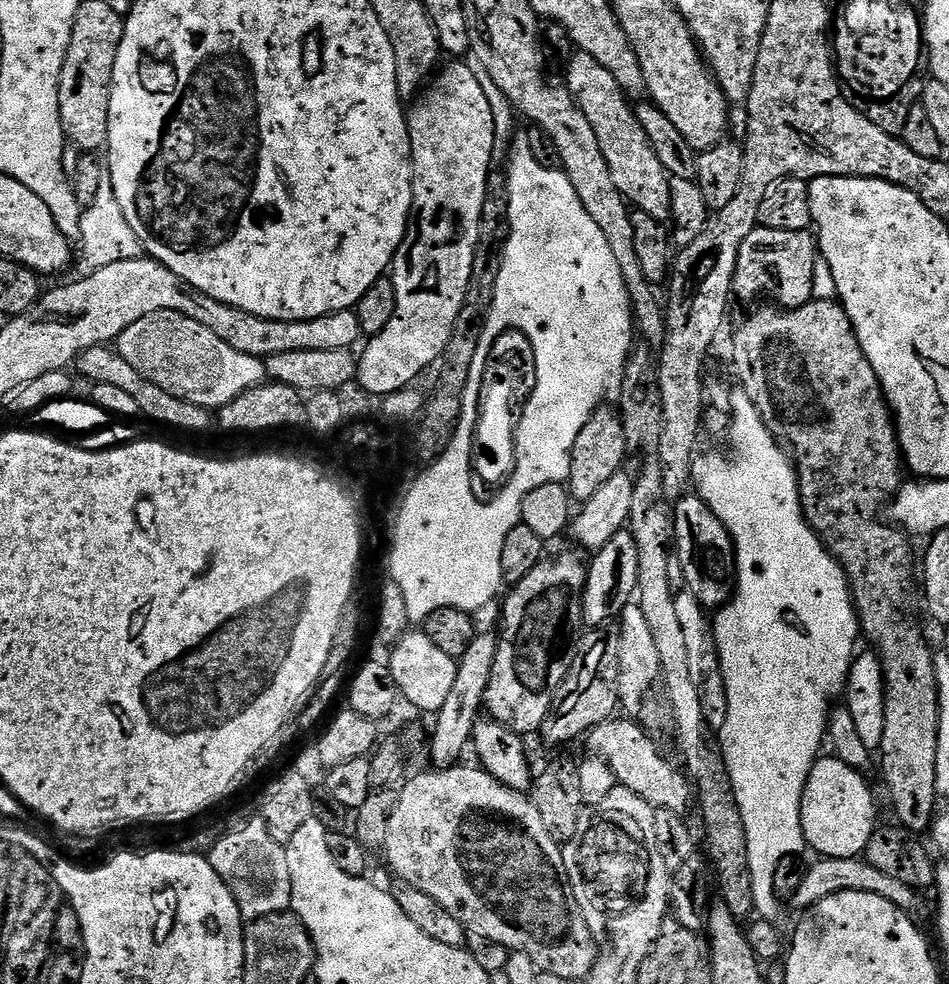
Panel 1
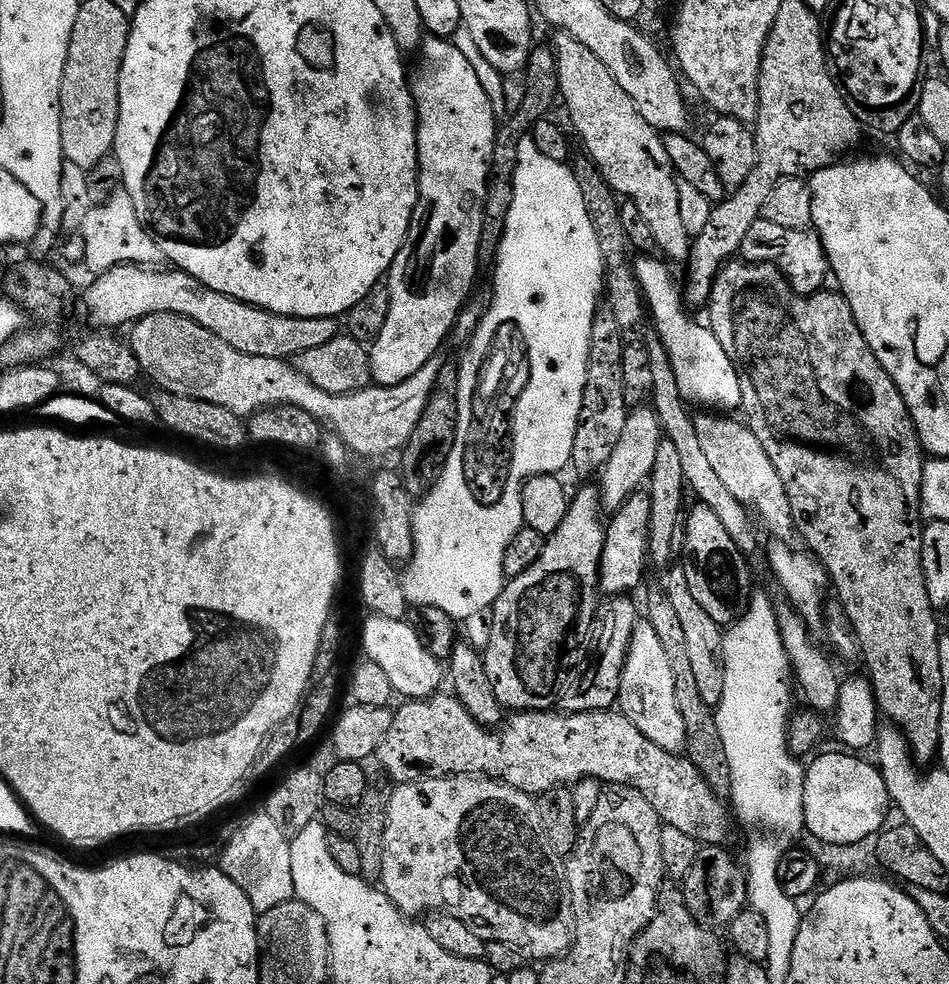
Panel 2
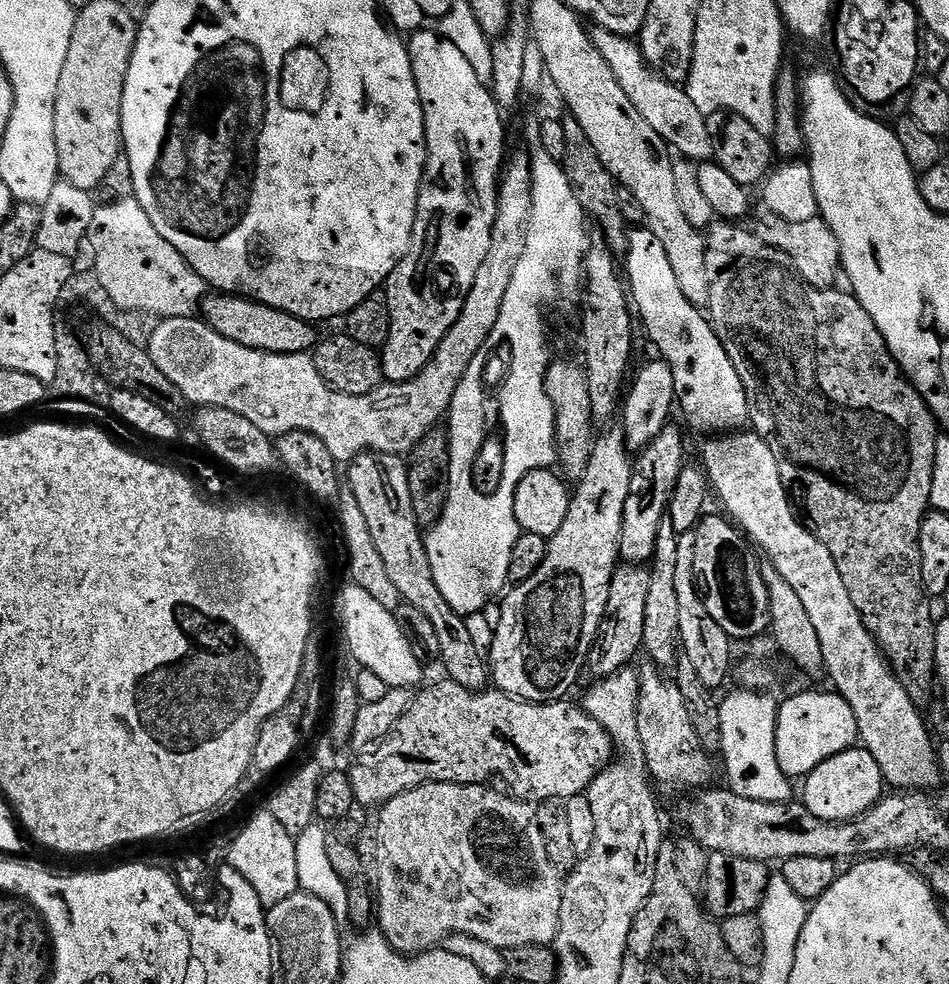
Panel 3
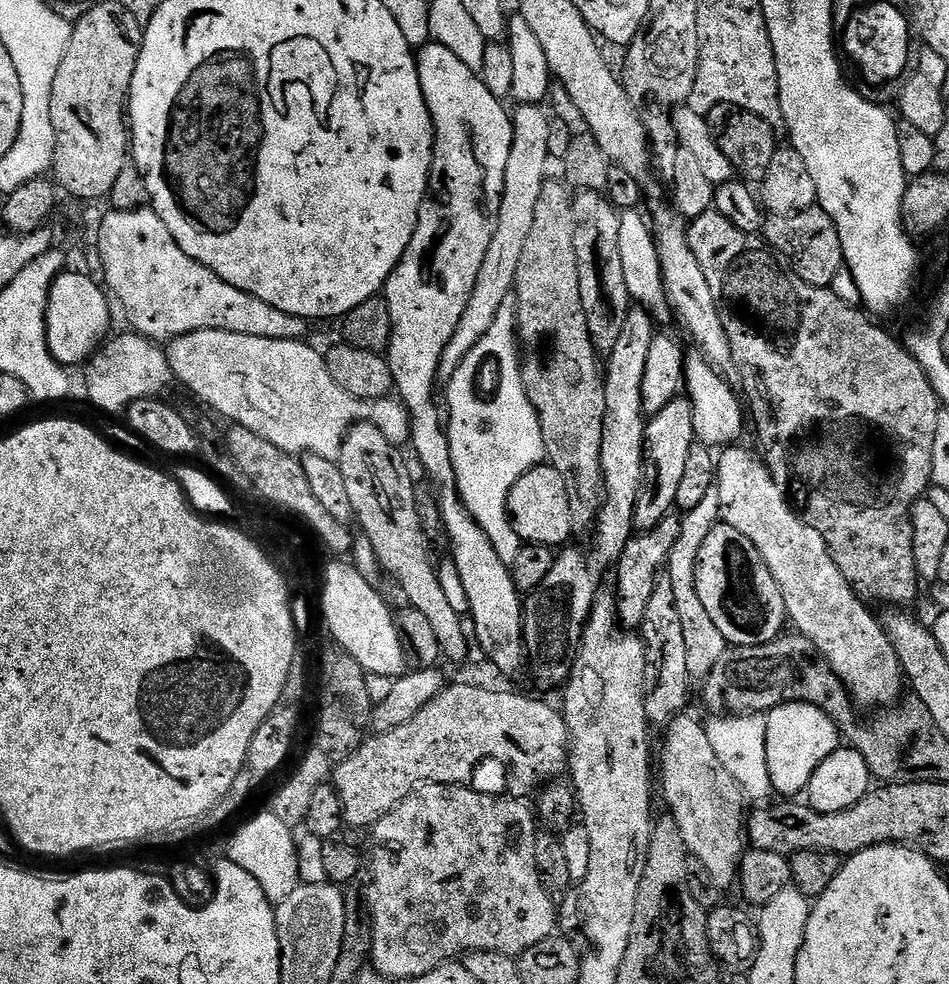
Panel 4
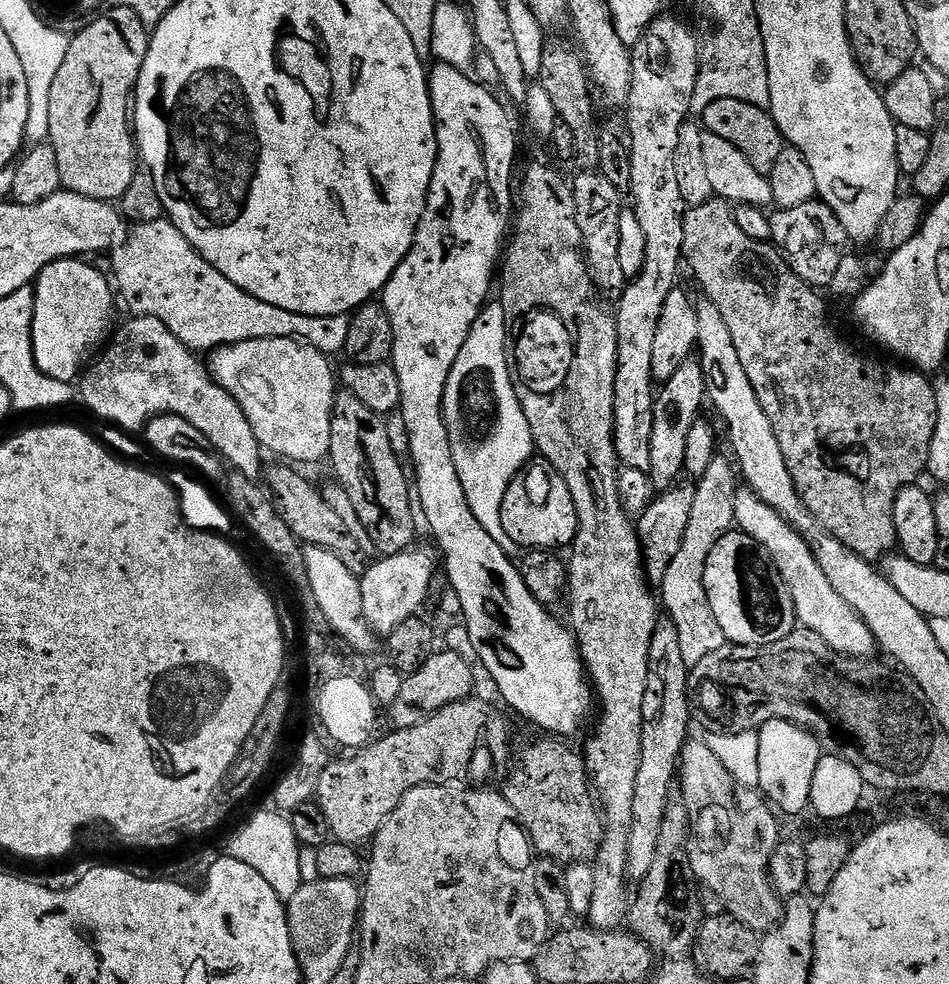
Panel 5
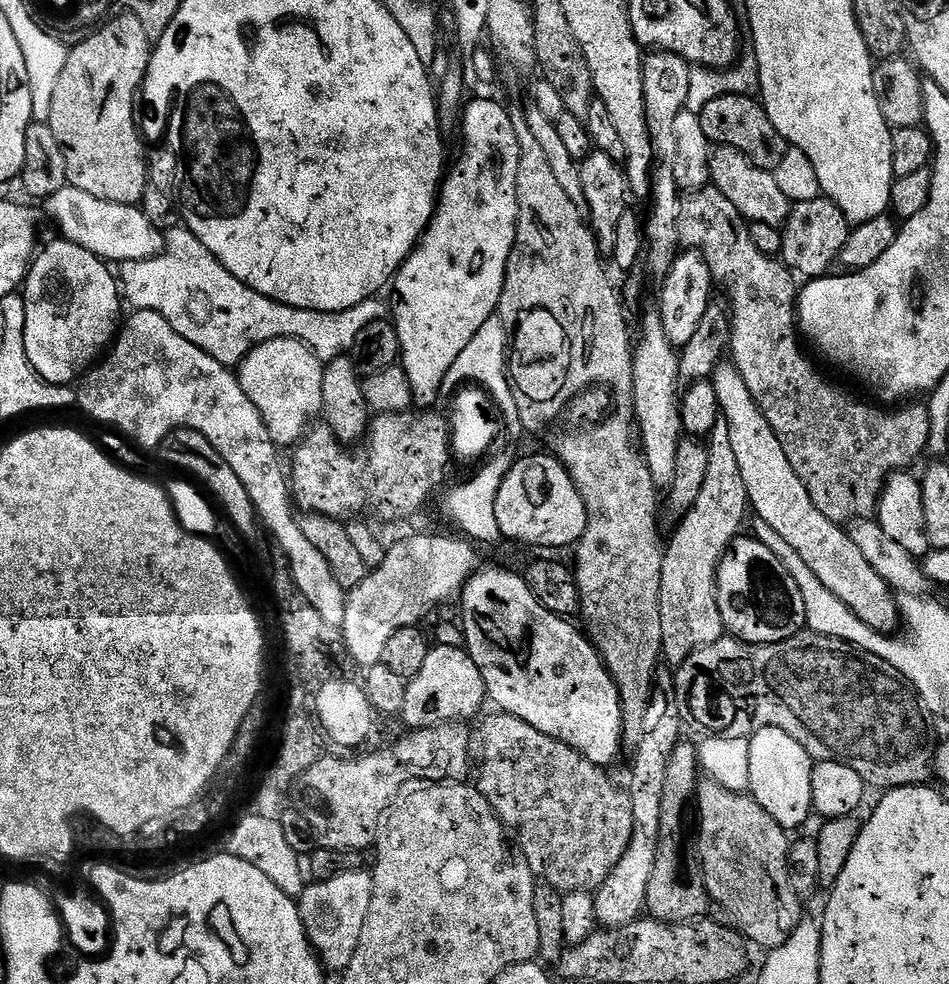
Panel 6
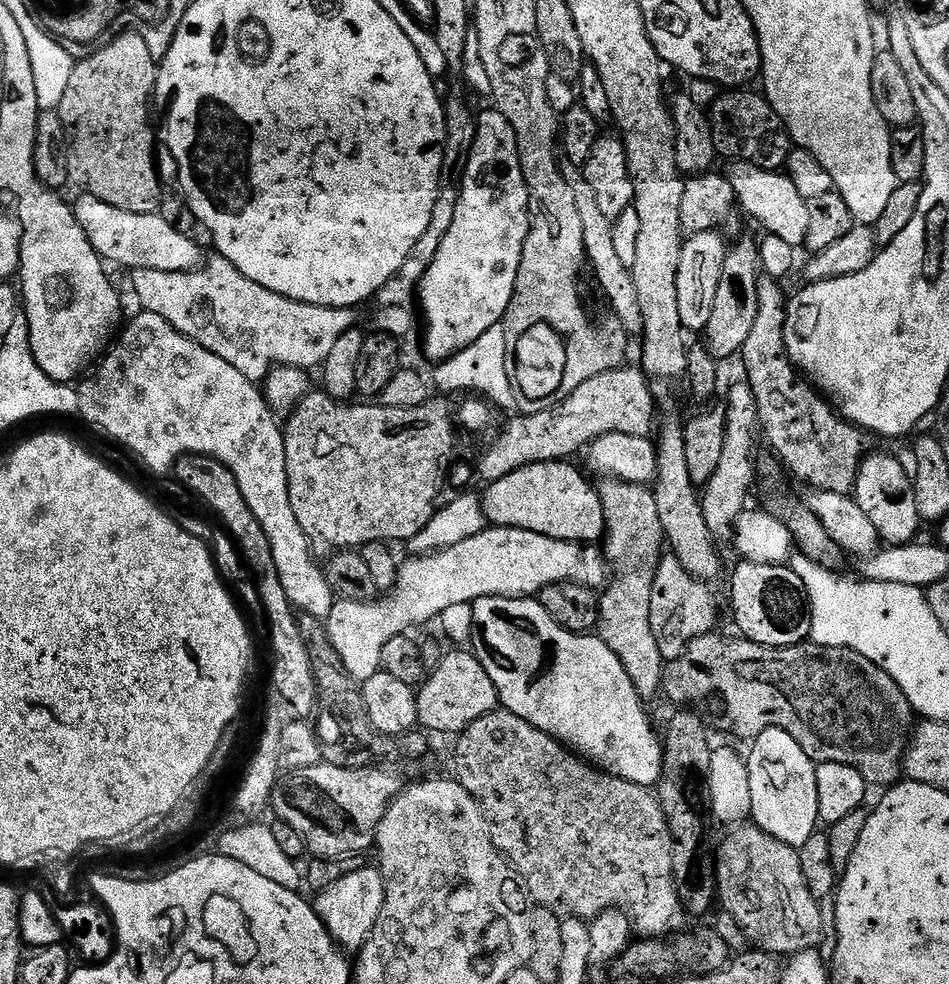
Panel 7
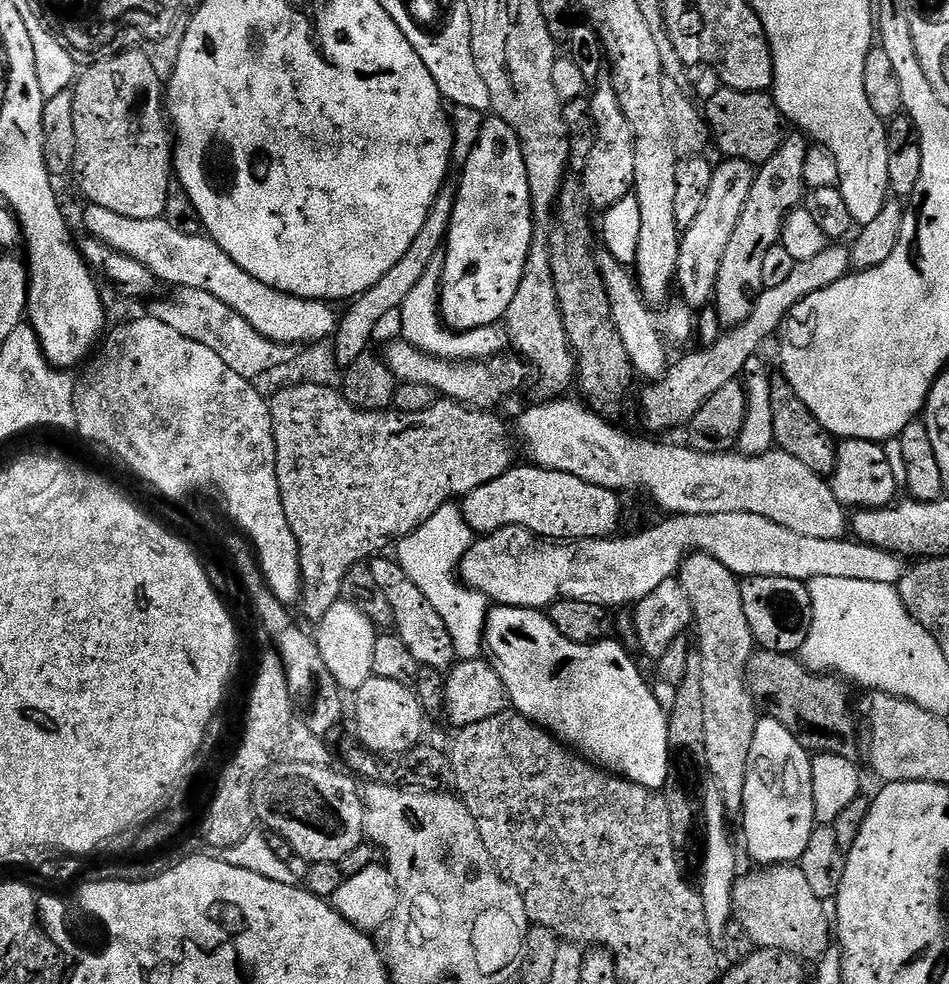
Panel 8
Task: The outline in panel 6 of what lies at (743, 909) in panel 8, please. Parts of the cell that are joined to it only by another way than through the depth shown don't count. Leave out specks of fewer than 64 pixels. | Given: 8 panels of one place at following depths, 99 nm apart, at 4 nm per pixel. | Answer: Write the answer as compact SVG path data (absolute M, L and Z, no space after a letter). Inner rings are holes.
M704 778L700 781L700 789L696 791L695 811L700 811L700 820L698 816L698 836L700 832L700 860L698 856L698 864L702 869L704 884L708 887L708 895L713 901L720 903L725 910L732 916L732 923L738 929L741 936L745 940L756 944L763 950L771 950L782 946L786 942L786 938L790 938L792 931L800 925L802 913L802 901L800 895L794 890L792 885L792 869L790 867L790 839L789 833L782 826L778 826L778 822L774 822L774 818L770 818L770 814L766 814L766 810L762 810L762 806L758 806L758 802L752 799L751 795L742 792L731 792L722 787L718 782Z

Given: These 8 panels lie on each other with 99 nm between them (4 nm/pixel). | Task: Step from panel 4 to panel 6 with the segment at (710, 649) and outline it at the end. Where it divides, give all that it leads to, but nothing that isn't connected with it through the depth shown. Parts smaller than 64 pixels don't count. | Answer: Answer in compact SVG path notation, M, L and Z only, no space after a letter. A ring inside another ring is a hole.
M718 420L706 443L710 463L706 470L706 482L702 485L702 494L698 494L698 502L694 502L691 510L679 521L680 529L673 534L672 541L667 541L662 562L662 656L672 666L684 664L686 658L690 658L690 654L725 639L726 629L722 622L722 610L718 610L716 597L716 572L720 569L720 559L724 557L733 540L741 535L740 527L744 524L744 515L749 515L750 512L746 482L742 482L742 470L738 466L734 445L730 440L730 426L725 420Z

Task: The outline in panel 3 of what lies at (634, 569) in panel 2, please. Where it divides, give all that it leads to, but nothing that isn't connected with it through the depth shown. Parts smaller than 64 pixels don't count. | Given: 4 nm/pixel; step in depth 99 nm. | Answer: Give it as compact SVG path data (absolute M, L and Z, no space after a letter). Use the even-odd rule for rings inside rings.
M669 426L654 438L635 457L630 478L630 494L624 503L622 538L620 539L620 560L628 566L644 566L654 554L658 530L668 515L668 504L674 494L679 472L686 465L684 459L684 438L675 426Z

